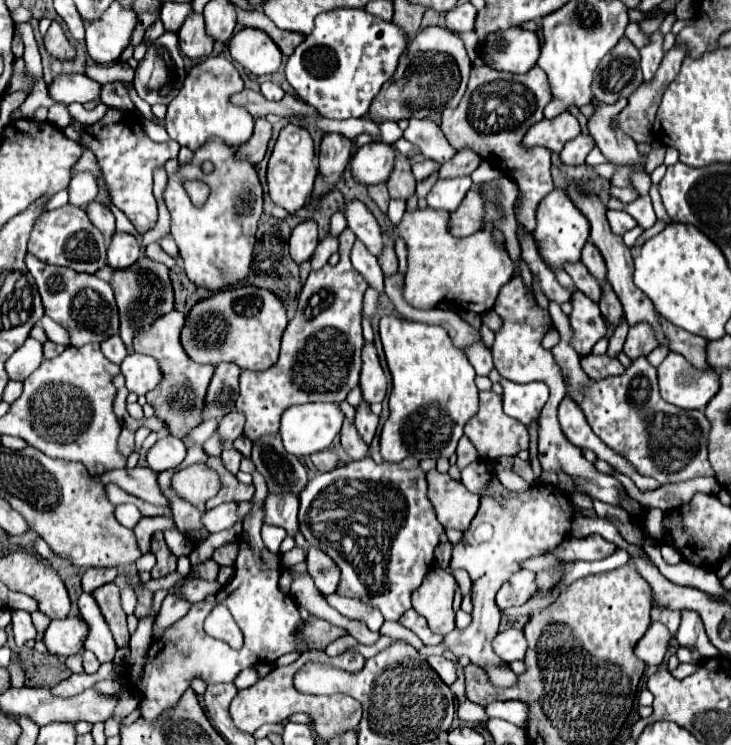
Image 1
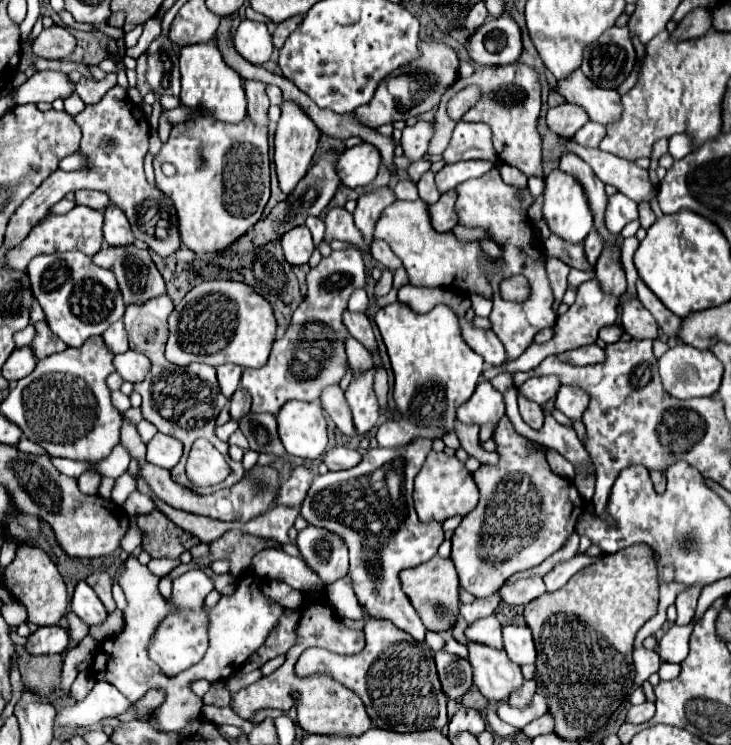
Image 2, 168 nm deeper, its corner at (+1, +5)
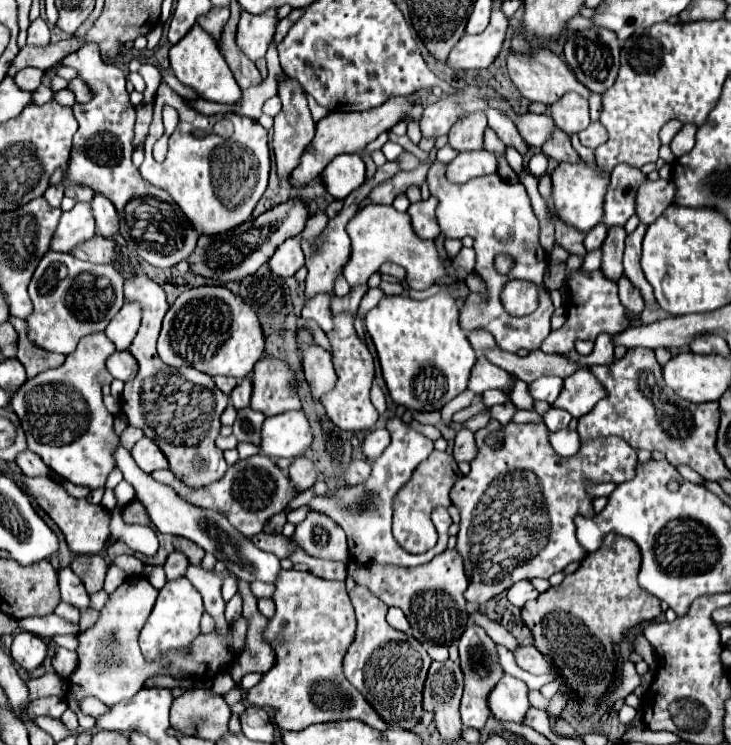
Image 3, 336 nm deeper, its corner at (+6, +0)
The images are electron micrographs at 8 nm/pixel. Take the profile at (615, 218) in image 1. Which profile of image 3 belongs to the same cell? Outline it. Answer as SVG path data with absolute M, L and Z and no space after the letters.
M627 163L617 165L617 169L611 171L611 183L609 191L605 195L605 215L603 223L607 227L611 225L625 225L627 219L635 213L635 181L645 181L647 175L631 167Z

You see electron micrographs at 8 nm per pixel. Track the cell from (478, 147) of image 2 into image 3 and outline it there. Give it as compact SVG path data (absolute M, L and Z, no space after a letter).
M483 111L467 113L457 119L449 131L449 145L457 151L473 151L483 147L483 131L487 127L487 117Z

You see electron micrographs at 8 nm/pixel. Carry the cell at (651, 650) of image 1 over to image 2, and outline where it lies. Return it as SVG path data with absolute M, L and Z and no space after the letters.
M644 646L634 650L634 666L636 671L636 682L642 684L644 680L648 680L650 674L658 672L660 668L660 656L654 650L648 650Z

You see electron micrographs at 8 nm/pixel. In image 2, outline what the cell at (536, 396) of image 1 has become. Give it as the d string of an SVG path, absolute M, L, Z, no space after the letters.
M538 376L538 378L526 380L522 386L518 386L518 392L526 400L544 404L546 400L550 400L550 396L556 396L558 388L560 388L560 384L558 384L556 376Z

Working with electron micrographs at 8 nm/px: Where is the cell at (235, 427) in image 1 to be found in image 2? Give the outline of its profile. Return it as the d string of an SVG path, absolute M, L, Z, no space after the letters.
M238 388L238 392L234 392L234 396L230 398L230 418L240 420L248 412L250 412L250 394L246 394L246 390Z

